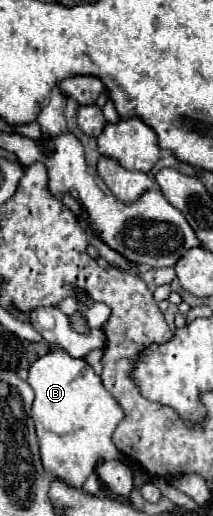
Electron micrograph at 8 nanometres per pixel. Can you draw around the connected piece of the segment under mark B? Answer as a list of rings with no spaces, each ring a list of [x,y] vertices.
[[[53,345],[43,357],[33,361],[27,383],[35,391],[31,417],[39,437],[41,461],[43,467],[55,477],[71,487],[81,487],[95,471],[99,459],[105,459],[105,455],[111,453],[114,453],[115,460],[122,459],[120,452],[111,443],[111,435],[119,421],[125,419],[125,413],[85,359],[69,357],[65,349]]]

